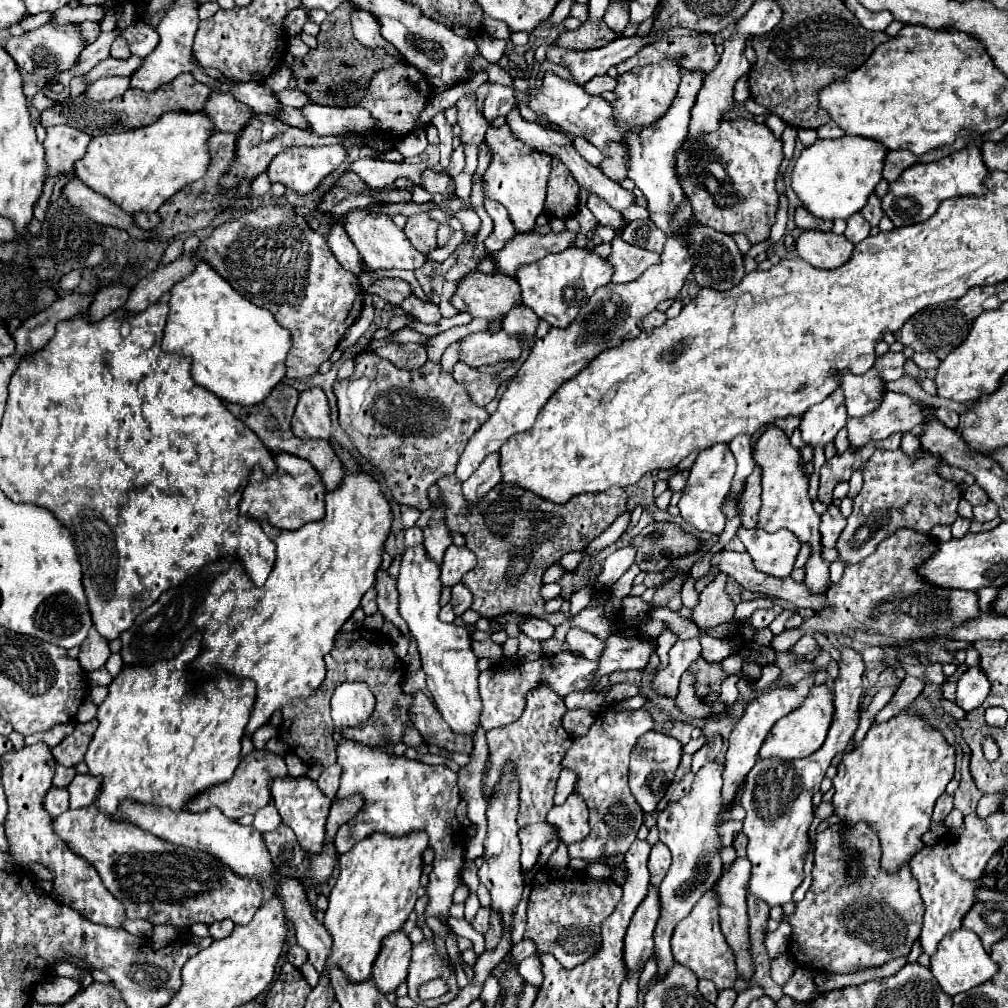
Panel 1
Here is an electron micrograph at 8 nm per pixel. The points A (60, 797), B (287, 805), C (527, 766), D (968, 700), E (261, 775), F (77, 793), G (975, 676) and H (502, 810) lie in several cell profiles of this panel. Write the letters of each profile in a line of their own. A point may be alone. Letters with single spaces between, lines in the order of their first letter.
A
B
C
D G
E
F
H

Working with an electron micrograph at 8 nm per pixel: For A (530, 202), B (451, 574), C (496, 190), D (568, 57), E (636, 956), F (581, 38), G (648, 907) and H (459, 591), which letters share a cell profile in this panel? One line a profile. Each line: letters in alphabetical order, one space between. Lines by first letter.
A C
B
D
E G
F
H

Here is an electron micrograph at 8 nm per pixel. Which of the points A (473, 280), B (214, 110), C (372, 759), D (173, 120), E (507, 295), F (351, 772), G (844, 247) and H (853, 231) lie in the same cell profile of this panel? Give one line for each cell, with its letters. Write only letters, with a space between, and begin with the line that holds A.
A E
B
C F
D
G
H

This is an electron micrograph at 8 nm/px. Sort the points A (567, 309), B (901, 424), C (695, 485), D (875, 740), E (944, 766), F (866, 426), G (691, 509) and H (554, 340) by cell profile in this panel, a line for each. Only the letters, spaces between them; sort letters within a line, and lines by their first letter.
A
B F
C G
D E
H

